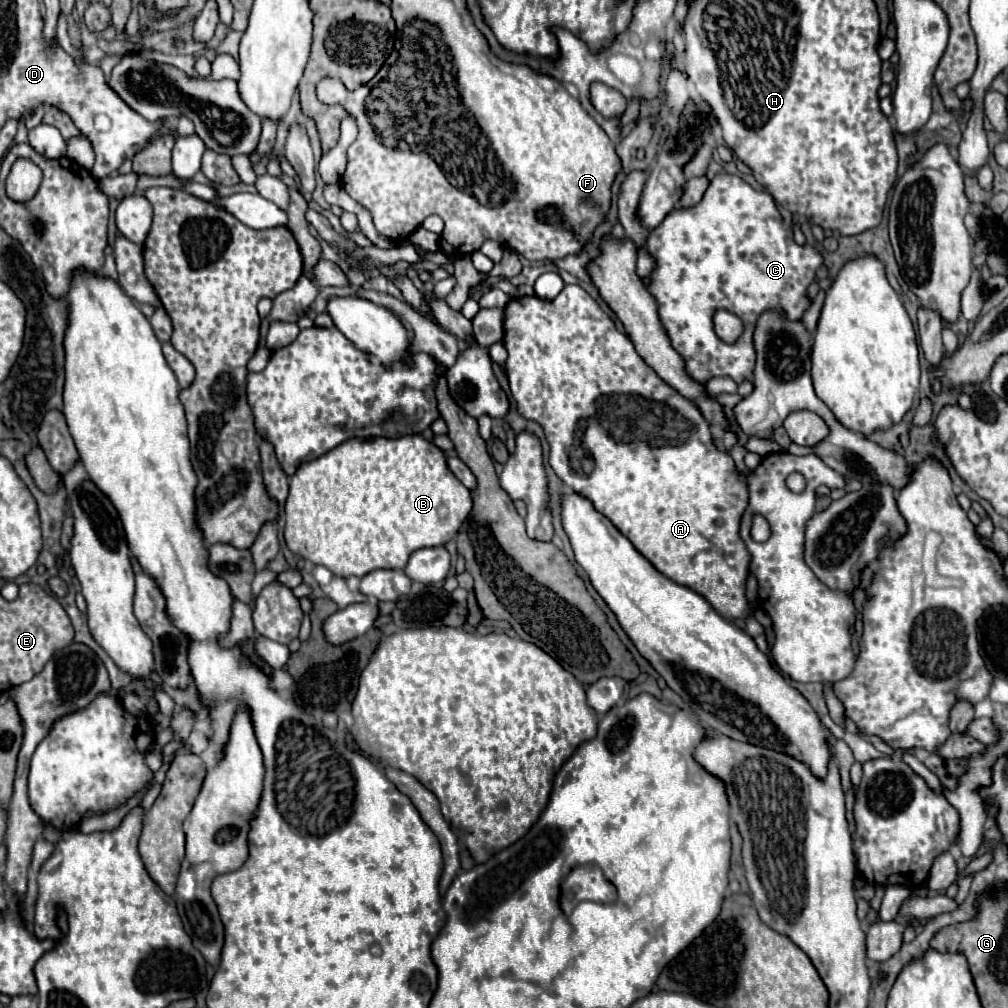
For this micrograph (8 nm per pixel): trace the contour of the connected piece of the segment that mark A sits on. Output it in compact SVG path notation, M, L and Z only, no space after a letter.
M565 285L565 289L559 293L559 297L555 297L553 301L543 301L539 297L513 297L507 305L505 305L505 319L503 319L503 327L505 327L505 335L503 335L503 345L509 353L507 357L507 377L509 377L509 387L511 387L511 395L517 403L517 411L519 415L523 415L525 419L533 419L537 421L543 431L545 431L545 439L549 443L549 465L555 469L555 473L559 475L559 479L571 487L573 491L589 497L595 505L597 511L601 511L605 517L609 517L613 521L613 525L635 545L635 549L647 557L651 561L651 565L663 573L667 579L685 585L689 589L693 589L695 593L703 595L719 615L723 615L729 621L735 619L747 619L753 613L753 607L749 605L747 597L745 597L745 579L749 573L749 553L747 547L743 545L741 537L739 537L739 527L741 527L741 517L743 517L743 509L747 509L747 485L743 485L743 473L737 471L731 455L719 451L713 445L713 437L711 437L711 429L709 423L703 419L701 411L687 401L685 397L681 397L675 389L671 389L663 379L657 377L657 373L641 359L641 355L635 351L633 341L619 333L615 323L609 319L609 315L605 315L601 311L601 307L597 305L597 301L583 291L579 285Z

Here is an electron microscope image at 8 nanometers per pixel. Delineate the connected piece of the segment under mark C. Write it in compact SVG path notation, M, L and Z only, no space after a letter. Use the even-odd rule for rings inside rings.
M719 173L709 183L703 199L691 209L675 209L665 221L649 233L647 249L657 261L657 269L651 275L649 291L657 299L661 323L687 363L687 373L699 383L707 383L711 377L727 375L737 383L751 379L755 369L755 345L751 345L751 333L757 319L765 311L783 311L789 321L801 319L809 307L807 287L811 285L817 267L823 257L809 245L797 245L793 233L783 229L781 213L769 191L757 191L737 175ZM717 309L731 311L743 321L743 335L735 343L723 343L713 331L713 313Z

